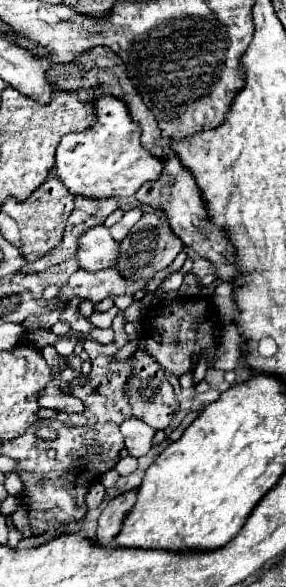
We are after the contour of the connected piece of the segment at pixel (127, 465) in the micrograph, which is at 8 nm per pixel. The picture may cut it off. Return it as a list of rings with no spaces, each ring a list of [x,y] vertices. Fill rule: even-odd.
[[[125,456],[125,458],[121,458],[121,460],[115,464],[115,470],[117,470],[121,476],[131,474],[135,468],[137,468],[137,460],[135,460],[133,456]]]

